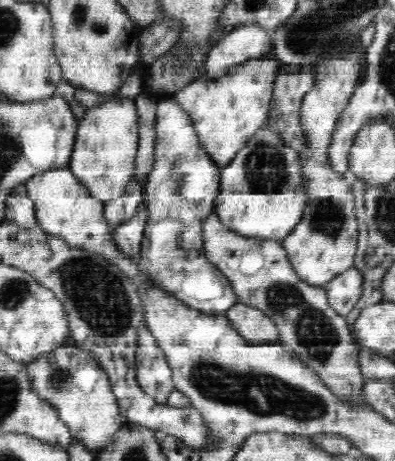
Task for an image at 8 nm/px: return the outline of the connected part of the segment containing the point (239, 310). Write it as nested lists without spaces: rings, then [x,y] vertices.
[[[238,302],[224,314],[229,317],[230,324],[250,343],[277,342],[280,338],[274,321],[256,307]]]

